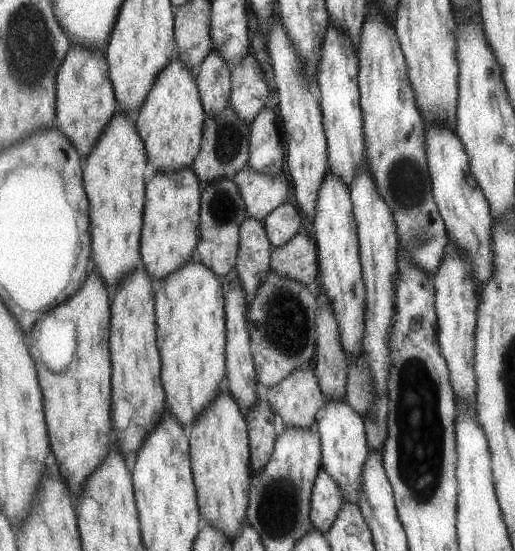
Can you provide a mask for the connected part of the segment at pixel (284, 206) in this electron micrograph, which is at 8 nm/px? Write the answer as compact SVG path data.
M283 202L276 206L267 213L262 223L267 240L273 249L285 246L302 228L301 216L290 202Z

